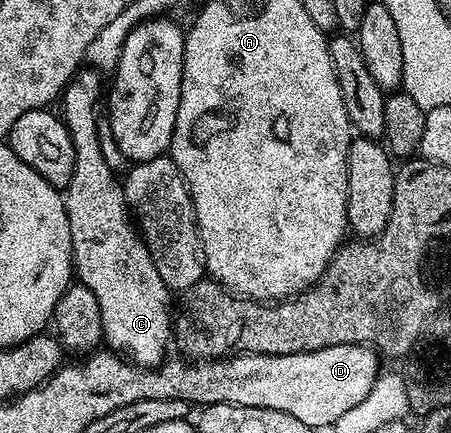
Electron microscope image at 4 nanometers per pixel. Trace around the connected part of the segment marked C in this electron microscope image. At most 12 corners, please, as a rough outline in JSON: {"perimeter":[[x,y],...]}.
{"perimeter":[[104,84],[60,97],[74,147],[64,192],[74,272],[105,347],[156,368],[172,293],[132,223],[98,125]]}

